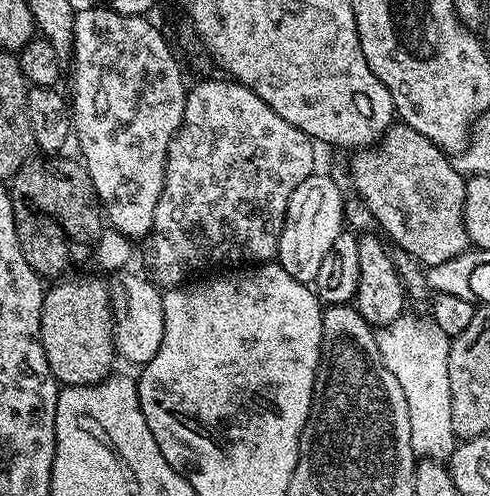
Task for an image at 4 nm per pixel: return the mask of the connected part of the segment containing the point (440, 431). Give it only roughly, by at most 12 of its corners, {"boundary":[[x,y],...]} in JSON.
{"boundary":[[398,316],[378,329],[409,402],[416,457],[447,462],[457,443],[452,337]]}

